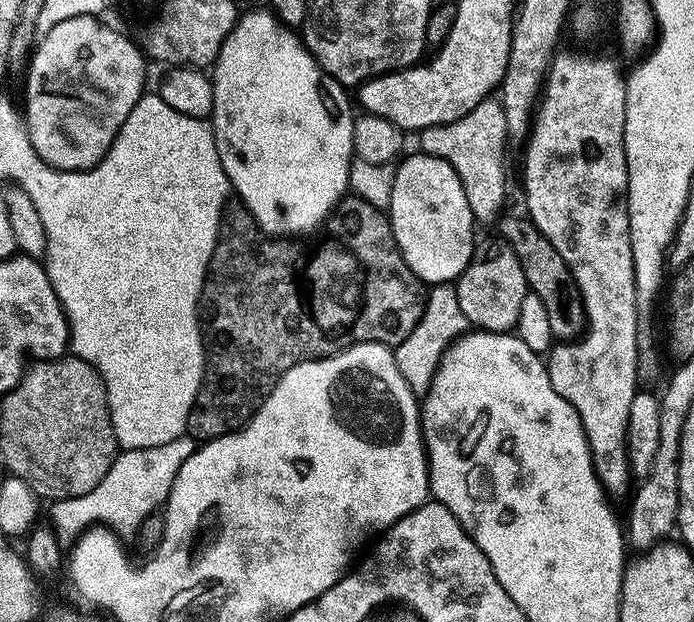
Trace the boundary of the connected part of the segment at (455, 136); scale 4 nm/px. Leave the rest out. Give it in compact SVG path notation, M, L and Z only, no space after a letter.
M489 98L466 118L453 124L443 124L440 128L427 128L419 133L418 140L425 153L445 160L458 174L466 190L466 202L474 214L477 225L495 225L505 211L504 199L508 196L508 172L504 169L504 139L510 133L504 105L499 99Z

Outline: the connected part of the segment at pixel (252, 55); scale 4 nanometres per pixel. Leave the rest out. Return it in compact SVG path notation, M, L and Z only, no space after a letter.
M265 10L265 12L245 11L241 15L239 22L234 26L234 30L226 38L210 75L214 86L214 110L211 119L214 121L216 145L218 146L218 154L222 158L222 166L226 170L226 174L232 173L232 177L228 179L231 191L236 196L244 193L245 200L248 200L252 205L256 216L260 218L260 223L264 224L270 232L311 231L315 233L319 229L319 224L324 219L327 221L337 211L337 209L335 210L336 203L343 198L344 192L349 191L348 179L350 178L350 170L356 151L354 126L357 117L352 116L352 104L348 101L349 93L344 85L338 83L334 77L320 69L319 62L312 55L310 49L304 45L303 39L293 29L287 28L277 18L276 13L271 10Z

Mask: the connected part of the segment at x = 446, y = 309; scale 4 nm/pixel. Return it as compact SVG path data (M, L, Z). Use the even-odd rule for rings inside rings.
M436 286L427 293L424 305L424 316L406 342L395 345L398 370L402 370L402 378L406 378L417 397L427 396L432 389L436 371L444 361L449 348L469 331L470 325L466 314L462 314L462 305L458 302L455 287Z

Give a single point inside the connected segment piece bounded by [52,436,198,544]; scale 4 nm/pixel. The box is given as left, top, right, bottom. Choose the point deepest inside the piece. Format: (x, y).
(139, 482)

